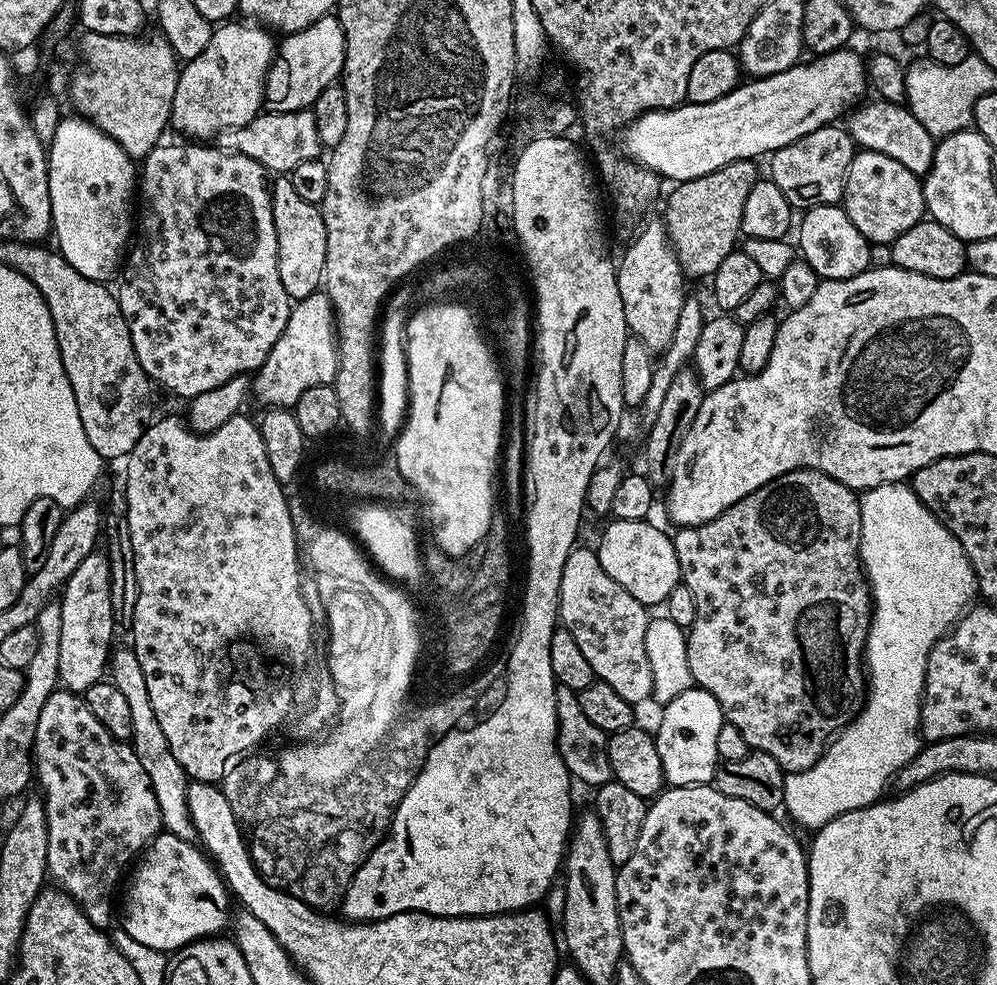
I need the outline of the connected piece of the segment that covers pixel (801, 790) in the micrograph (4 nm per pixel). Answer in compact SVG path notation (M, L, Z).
M907 483L883 484L877 488L867 489L860 496L860 513L862 514L860 562L864 565L864 574L868 578L869 588L872 589L872 625L868 628L868 641L864 643L867 680L866 699L863 708L860 709L860 713L849 724L840 729L835 739L824 749L824 752L818 758L818 762L814 762L814 766L810 766L806 770L789 772L784 777L783 811L788 811L802 827L809 828L809 830L820 828L826 822L830 822L850 810L858 810L859 808L875 804L877 800L885 795L884 787L887 784L891 785L893 783L896 773L902 770L902 766L906 766L912 758L920 753L922 747L920 701L924 699L924 679L926 678L926 670L928 669L930 650L934 650L936 643L952 631L956 621L964 615L966 609L969 607L970 601L968 599L972 595L975 597L978 592L976 587L976 571L970 566L970 562L966 558L964 548L958 542L958 538L954 538L954 534L950 534L950 530L946 530L944 523L921 502L918 494L914 494L914 490Z

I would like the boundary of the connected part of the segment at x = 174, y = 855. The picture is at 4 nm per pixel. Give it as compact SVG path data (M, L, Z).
M161 831L144 849L135 868L131 873L132 881L131 876L127 881L122 930L142 942L142 946L171 954L198 939L215 937L229 927L230 893L224 878L193 841Z

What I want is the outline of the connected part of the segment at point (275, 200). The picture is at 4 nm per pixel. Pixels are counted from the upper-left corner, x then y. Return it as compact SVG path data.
M280 178L271 185L274 230L278 234L278 278L282 278L282 290L286 290L289 301L295 302L321 291L326 266L326 222L319 207L306 202L294 190L291 179Z

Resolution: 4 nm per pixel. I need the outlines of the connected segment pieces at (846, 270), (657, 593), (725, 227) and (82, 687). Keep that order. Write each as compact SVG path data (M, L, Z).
M827 204L826 206L809 208L801 216L804 217L801 220L799 217L798 220L798 232L800 228L800 248L798 244L798 252L802 259L816 271L816 275L821 280L845 280L868 271L871 262L870 241L862 235L858 226L854 226L854 222L850 222L850 218L844 213L840 204Z
M651 519L638 522L612 520L609 528L601 534L598 547L602 570L606 570L606 574L618 582L618 586L630 590L630 594L634 594L634 598L645 606L663 605L682 580L672 536L652 523Z
M750 160L730 162L730 166L722 166L714 170L714 174L702 174L702 178L681 180L668 196L668 205L664 208L662 223L668 230L668 239L672 241L672 249L680 263L680 269L685 277L704 276L710 278L718 270L718 266L726 259L726 254L737 251L738 241L741 239L741 222L743 207L750 190L759 180L757 163Z
M91 552L70 574L58 599L62 606L62 642L58 645L58 674L67 691L83 694L90 686L105 679L113 651L116 612L112 609L112 564L102 554Z

